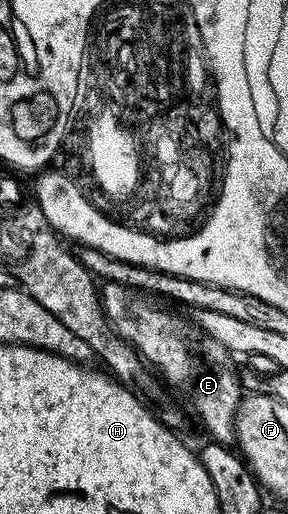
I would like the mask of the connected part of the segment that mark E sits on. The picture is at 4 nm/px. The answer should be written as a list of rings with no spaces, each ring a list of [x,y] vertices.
[[[104,283],[101,301],[111,331],[119,339],[132,344],[144,361],[148,360],[146,363],[158,373],[170,391],[172,388],[179,392],[214,443],[230,445],[235,440],[235,415],[241,399],[241,380],[231,369],[232,353],[199,328],[194,319],[174,316],[169,309],[162,308],[167,306],[133,288]]]

